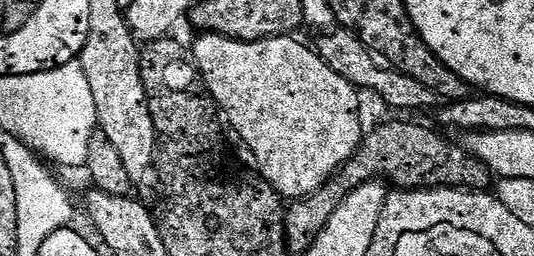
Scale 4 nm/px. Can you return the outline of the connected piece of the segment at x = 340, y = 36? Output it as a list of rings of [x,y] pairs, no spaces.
[[[338,25],[332,28],[332,31],[325,32],[313,43],[313,49],[321,57],[321,61],[325,61],[329,69],[333,69],[333,73],[345,77],[345,81],[349,81],[360,92],[372,91],[381,102],[388,103],[399,111],[419,111],[422,107],[436,106],[437,97],[433,89],[427,89],[420,82],[413,81],[412,77],[403,75],[400,70],[384,65],[353,32]]]

